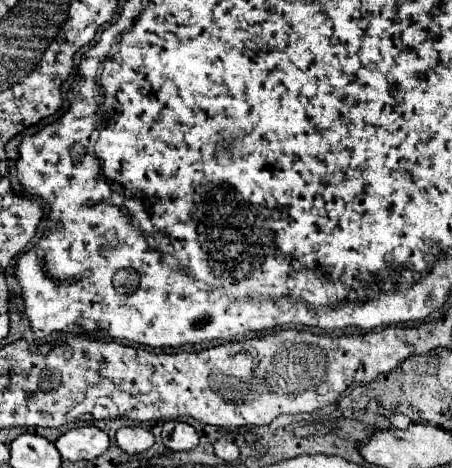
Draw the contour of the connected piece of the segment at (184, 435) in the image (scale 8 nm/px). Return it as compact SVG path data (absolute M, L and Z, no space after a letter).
M165 422L161 432L163 444L171 450L193 450L199 444L199 436L191 424L185 422Z

